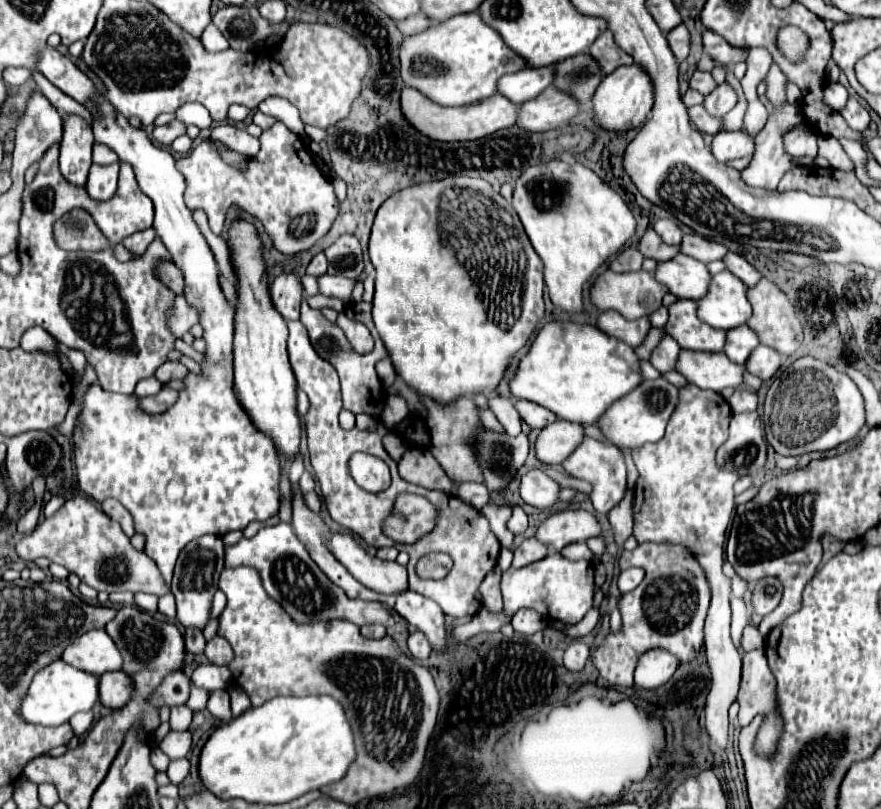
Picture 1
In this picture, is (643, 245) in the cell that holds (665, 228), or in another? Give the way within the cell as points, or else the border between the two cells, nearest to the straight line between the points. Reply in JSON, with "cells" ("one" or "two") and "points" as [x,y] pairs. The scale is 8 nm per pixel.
{"cells":"two","points":[[651,227],[667,245],[679,245]]}

